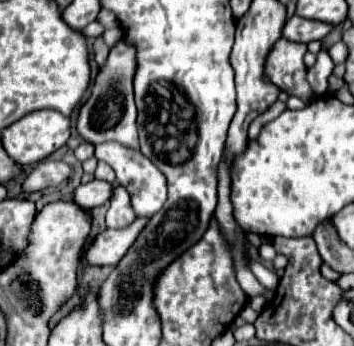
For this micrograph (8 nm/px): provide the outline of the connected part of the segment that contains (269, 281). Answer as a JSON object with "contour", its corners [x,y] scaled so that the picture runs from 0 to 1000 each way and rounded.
{"contour":[[[706,743],[706,777],[712,777],[712,789],[723,795],[723,806],[729,806],[751,835],[763,835],[763,841],[780,835],[780,824],[785,824],[785,801],[780,801],[774,783],[751,777],[734,754],[723,754],[723,749],[712,749],[712,743]]]}

